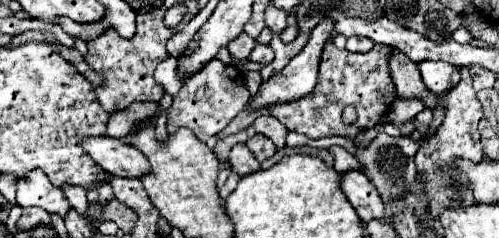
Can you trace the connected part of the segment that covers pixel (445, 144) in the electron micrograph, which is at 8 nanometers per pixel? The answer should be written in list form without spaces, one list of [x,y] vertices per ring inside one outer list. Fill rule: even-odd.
[[[462,67],[462,81],[438,97],[440,103],[446,107],[446,117],[444,123],[440,125],[438,133],[426,141],[420,151],[416,153],[416,167],[420,175],[426,179],[426,193],[428,199],[432,201],[430,205],[430,215],[438,215],[440,209],[464,209],[466,205],[476,205],[472,185],[464,173],[456,169],[456,159],[470,159],[470,161],[482,161],[482,145],[480,145],[480,133],[478,133],[478,121],[482,119],[482,105],[476,99],[476,91],[472,87],[472,77],[466,67]],[[430,147],[434,147],[430,155]]]

